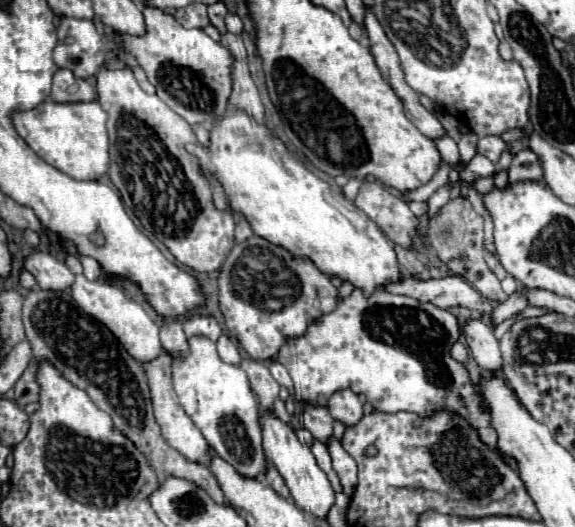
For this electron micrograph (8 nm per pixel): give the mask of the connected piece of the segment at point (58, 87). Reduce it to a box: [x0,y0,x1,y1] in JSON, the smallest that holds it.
[51,70,97,102]

